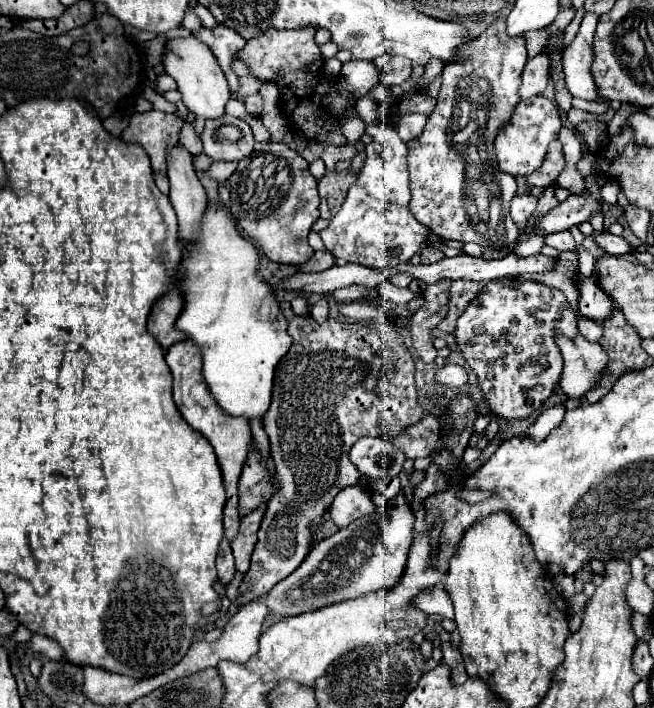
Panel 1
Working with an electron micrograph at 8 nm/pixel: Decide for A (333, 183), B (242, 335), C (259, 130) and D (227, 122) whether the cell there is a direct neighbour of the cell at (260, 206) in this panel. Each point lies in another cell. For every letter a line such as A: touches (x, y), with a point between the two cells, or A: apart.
A: touches (319, 199)
B: touches (250, 241)
C: touches (263, 142)
D: touches (249, 154)

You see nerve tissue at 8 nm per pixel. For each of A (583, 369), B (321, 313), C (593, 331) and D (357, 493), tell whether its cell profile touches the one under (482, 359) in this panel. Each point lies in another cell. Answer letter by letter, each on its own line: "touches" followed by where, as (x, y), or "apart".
A: touches (561, 354)
B: apart
C: touches (577, 323)
D: apart

